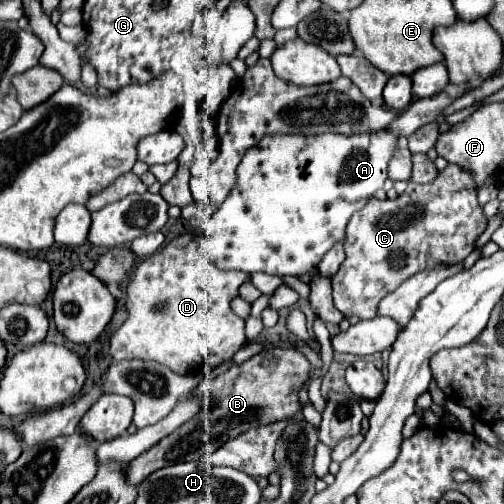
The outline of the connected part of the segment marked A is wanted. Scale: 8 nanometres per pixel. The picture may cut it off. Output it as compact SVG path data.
M380 130L380 132L364 132L364 134L354 134L354 136L344 136L344 134L316 134L316 136L304 136L304 134L268 134L264 136L256 146L246 150L246 156L242 158L242 162L238 164L238 174L236 174L236 182L234 188L230 190L230 194L226 196L226 200L220 204L220 210L216 210L208 220L202 222L202 250L208 254L208 258L220 268L220 270L242 270L248 274L254 272L264 272L264 274L274 274L274 276L302 276L312 272L318 262L322 260L322 256L344 238L344 230L346 224L352 217L352 213L363 208L370 196L374 196L376 190L380 190L388 178L388 164L394 156L394 152L398 150L400 138L388 130Z

